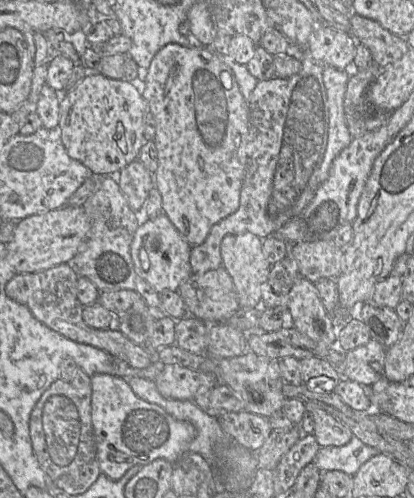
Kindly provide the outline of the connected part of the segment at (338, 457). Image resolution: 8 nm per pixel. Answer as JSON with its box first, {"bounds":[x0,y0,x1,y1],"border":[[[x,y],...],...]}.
{"bounds":[313,435,381,478],"border":[[[353,435],[343,446],[321,447],[313,462],[321,472],[338,470],[353,478],[359,468],[378,453],[381,452],[364,444]]]}

